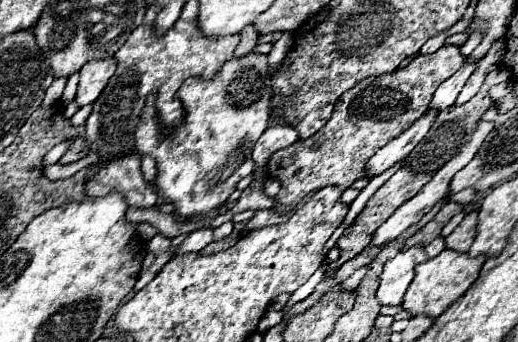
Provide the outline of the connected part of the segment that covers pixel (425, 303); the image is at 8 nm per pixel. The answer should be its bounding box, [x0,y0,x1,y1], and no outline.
[402,249,486,319]

